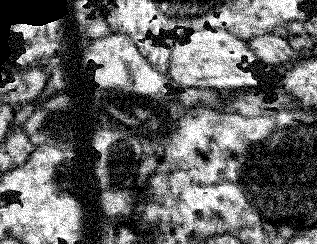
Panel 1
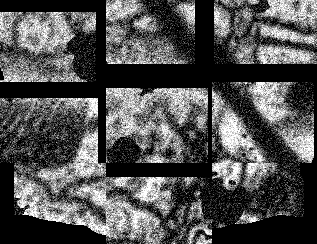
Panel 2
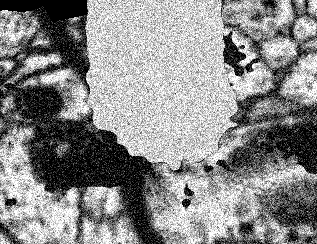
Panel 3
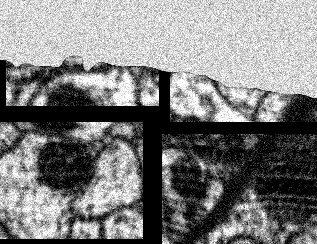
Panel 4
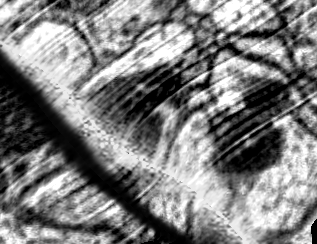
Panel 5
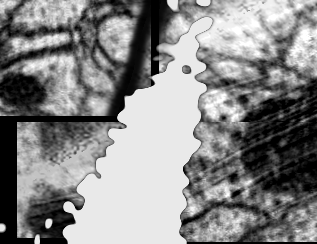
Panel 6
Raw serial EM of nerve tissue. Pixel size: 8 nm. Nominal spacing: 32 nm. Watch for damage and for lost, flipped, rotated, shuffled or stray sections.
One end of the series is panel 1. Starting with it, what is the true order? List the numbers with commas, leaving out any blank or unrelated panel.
1, 4, 5, 3, 6, 2

